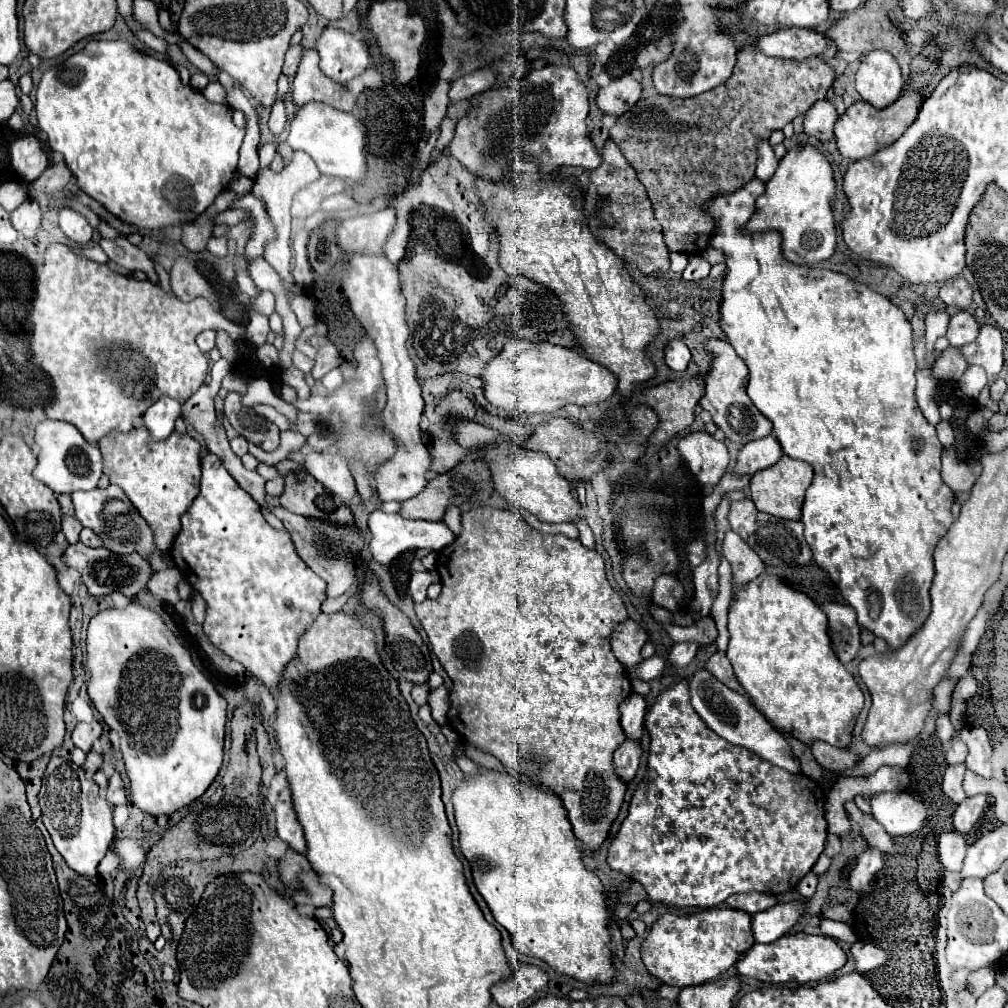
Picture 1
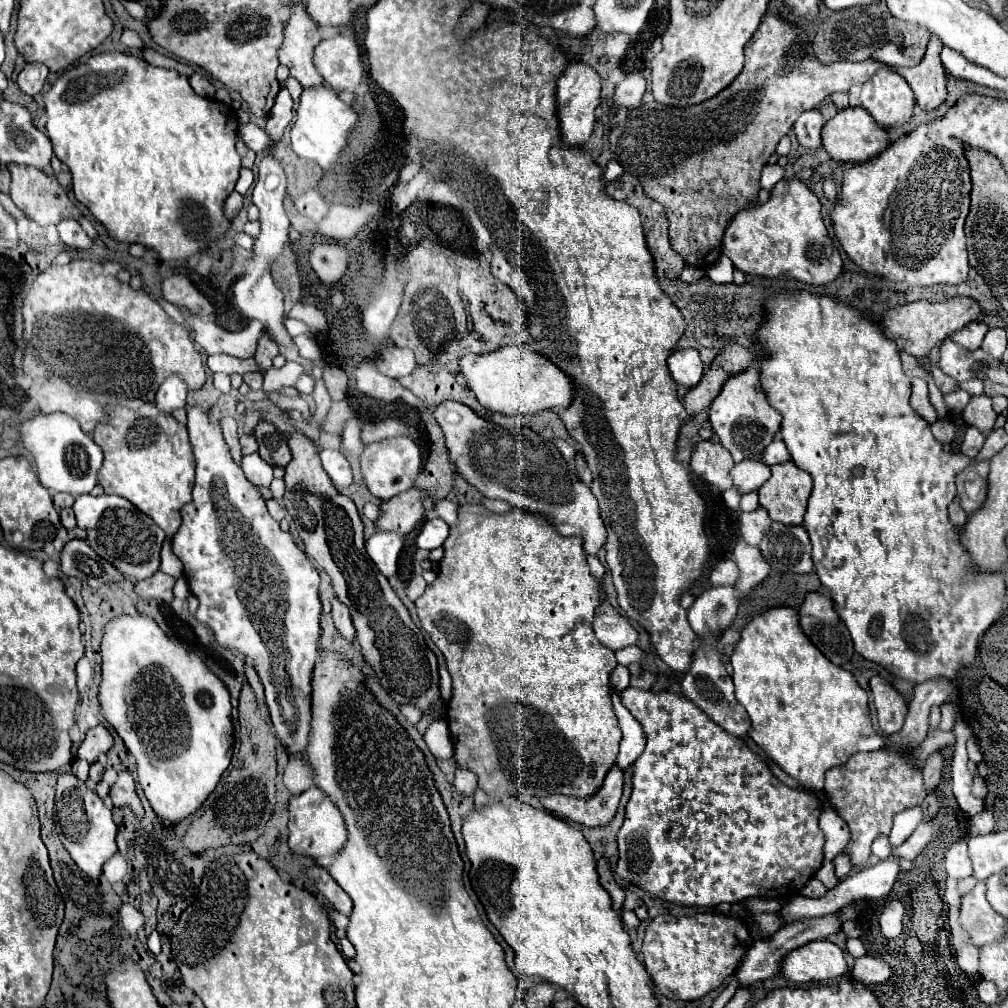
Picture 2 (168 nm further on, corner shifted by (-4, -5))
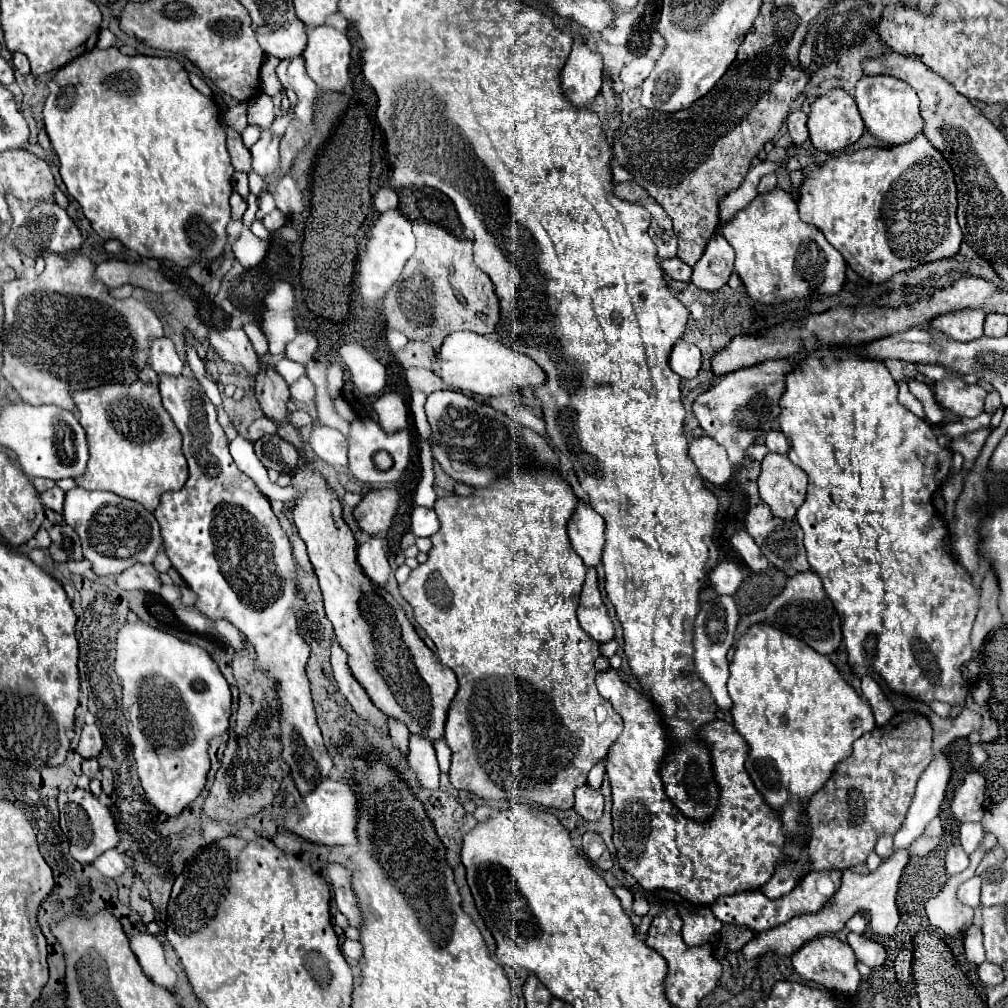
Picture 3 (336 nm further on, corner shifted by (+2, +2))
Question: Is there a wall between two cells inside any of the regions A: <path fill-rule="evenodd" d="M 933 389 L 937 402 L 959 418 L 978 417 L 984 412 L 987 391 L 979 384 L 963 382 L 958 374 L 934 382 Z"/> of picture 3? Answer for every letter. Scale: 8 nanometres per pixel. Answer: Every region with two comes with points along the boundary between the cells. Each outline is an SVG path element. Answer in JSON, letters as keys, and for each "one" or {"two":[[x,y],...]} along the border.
{"A":"one"}

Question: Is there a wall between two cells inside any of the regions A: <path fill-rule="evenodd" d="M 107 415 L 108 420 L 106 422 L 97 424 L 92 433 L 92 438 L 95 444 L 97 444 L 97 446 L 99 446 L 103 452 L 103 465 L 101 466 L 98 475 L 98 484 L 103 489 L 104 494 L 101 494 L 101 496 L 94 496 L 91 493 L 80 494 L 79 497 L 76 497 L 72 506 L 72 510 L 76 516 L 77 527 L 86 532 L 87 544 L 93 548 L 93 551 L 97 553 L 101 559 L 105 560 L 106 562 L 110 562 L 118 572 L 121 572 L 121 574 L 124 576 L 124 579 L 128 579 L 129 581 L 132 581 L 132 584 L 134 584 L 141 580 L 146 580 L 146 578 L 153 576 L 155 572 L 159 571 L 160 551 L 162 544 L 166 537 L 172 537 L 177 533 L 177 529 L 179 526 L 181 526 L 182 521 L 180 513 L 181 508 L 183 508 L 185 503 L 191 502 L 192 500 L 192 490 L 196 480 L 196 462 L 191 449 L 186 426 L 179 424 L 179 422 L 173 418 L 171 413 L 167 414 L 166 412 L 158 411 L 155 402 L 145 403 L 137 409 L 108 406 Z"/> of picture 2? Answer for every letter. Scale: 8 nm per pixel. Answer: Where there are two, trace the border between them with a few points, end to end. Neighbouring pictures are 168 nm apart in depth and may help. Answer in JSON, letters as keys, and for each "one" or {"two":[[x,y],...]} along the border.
{"A":{"two":[[104,493],[118,494],[128,499],[139,510],[146,513],[163,530],[166,536]]}}

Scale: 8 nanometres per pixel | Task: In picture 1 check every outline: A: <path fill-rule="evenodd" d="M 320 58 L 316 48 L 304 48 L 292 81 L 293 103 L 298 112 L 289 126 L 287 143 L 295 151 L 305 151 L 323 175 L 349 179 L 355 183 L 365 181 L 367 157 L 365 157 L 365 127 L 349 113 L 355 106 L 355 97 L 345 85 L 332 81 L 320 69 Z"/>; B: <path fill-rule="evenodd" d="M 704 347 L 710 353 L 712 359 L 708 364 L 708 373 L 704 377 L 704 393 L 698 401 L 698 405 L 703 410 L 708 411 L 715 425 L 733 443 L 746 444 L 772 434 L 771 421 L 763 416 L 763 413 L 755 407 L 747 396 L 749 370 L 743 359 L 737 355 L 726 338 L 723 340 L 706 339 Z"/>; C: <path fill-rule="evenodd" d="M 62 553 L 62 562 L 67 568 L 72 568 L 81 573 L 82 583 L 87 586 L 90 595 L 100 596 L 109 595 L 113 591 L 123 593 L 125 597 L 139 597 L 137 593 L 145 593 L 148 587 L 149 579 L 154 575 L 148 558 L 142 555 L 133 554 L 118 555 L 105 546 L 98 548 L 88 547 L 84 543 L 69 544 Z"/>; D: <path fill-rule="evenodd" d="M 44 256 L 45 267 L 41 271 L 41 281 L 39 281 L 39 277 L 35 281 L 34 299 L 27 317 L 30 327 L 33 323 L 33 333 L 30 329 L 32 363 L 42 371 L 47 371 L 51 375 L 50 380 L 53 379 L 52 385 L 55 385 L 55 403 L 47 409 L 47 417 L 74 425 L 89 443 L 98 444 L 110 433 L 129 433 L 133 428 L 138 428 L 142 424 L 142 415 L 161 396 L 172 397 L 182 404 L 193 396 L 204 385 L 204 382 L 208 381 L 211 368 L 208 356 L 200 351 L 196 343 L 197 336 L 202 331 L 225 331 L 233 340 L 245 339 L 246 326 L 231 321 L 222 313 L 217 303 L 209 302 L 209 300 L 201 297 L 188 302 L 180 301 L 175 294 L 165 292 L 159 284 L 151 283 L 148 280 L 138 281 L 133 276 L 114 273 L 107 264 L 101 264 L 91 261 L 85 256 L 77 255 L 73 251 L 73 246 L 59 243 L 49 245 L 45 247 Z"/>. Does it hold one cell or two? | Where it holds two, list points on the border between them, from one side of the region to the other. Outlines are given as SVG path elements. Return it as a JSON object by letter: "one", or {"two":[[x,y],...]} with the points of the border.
{"A":{"two":[[298,110],[308,102],[317,101],[348,113]]},"B":"one","C":"one","D":"one"}

